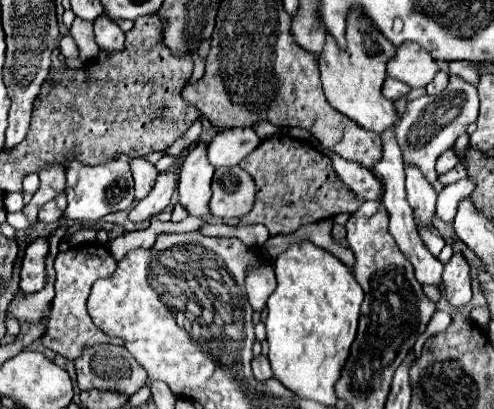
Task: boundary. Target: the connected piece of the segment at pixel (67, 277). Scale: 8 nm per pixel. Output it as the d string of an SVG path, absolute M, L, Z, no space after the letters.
M90 243L90 245L76 245L64 253L58 253L54 261L56 269L56 297L52 301L52 311L48 319L48 329L46 335L42 337L44 347L60 353L62 357L74 361L82 355L84 349L98 345L98 343L114 343L114 345L124 345L122 339L108 337L104 331L100 331L94 321L90 319L86 311L86 301L90 295L90 289L96 279L106 279L116 271L116 259L108 251L106 245L100 243Z

